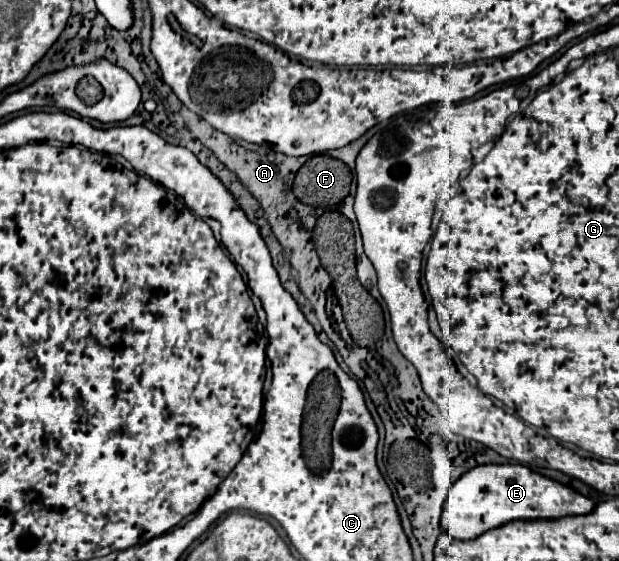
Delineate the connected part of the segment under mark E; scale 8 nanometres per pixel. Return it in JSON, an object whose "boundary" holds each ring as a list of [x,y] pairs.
{"boundary":[[[510,463],[508,465],[478,465],[478,467],[470,469],[468,473],[464,473],[452,485],[446,507],[444,507],[444,515],[440,521],[440,529],[458,541],[470,541],[490,529],[510,523],[510,521],[536,521],[536,519],[560,519],[560,517],[568,517],[568,515],[588,515],[594,507],[596,507],[596,503],[592,499],[588,499],[588,497],[576,493],[574,489],[560,485],[548,477],[542,477],[524,465],[518,465],[518,463],[516,465],[510,465]]]}

